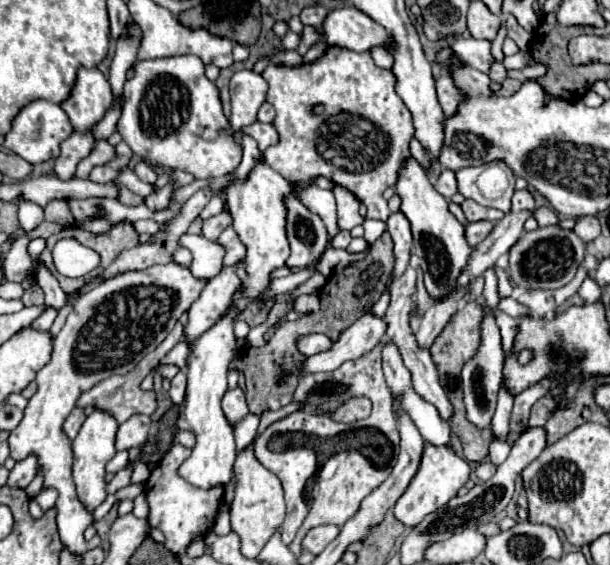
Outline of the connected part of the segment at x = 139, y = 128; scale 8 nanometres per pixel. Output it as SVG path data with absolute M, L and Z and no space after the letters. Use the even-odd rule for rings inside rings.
M173 56L159 60L143 60L135 64L135 76L125 82L125 104L117 124L117 132L129 144L133 154L151 166L167 170L183 170L195 178L221 176L235 170L241 162L241 144L229 132L229 120L223 114L219 88L205 76L205 64L197 56Z

